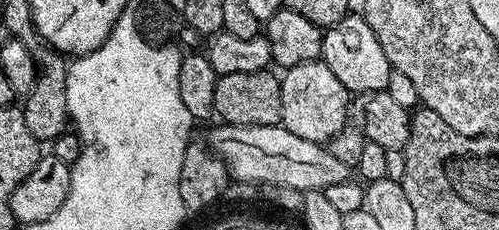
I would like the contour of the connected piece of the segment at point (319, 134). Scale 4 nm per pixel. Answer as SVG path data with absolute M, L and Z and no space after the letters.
M323 59L310 63L298 63L298 67L283 70L280 77L282 87L282 119L284 128L294 131L302 139L327 143L350 121L350 94L326 67Z

